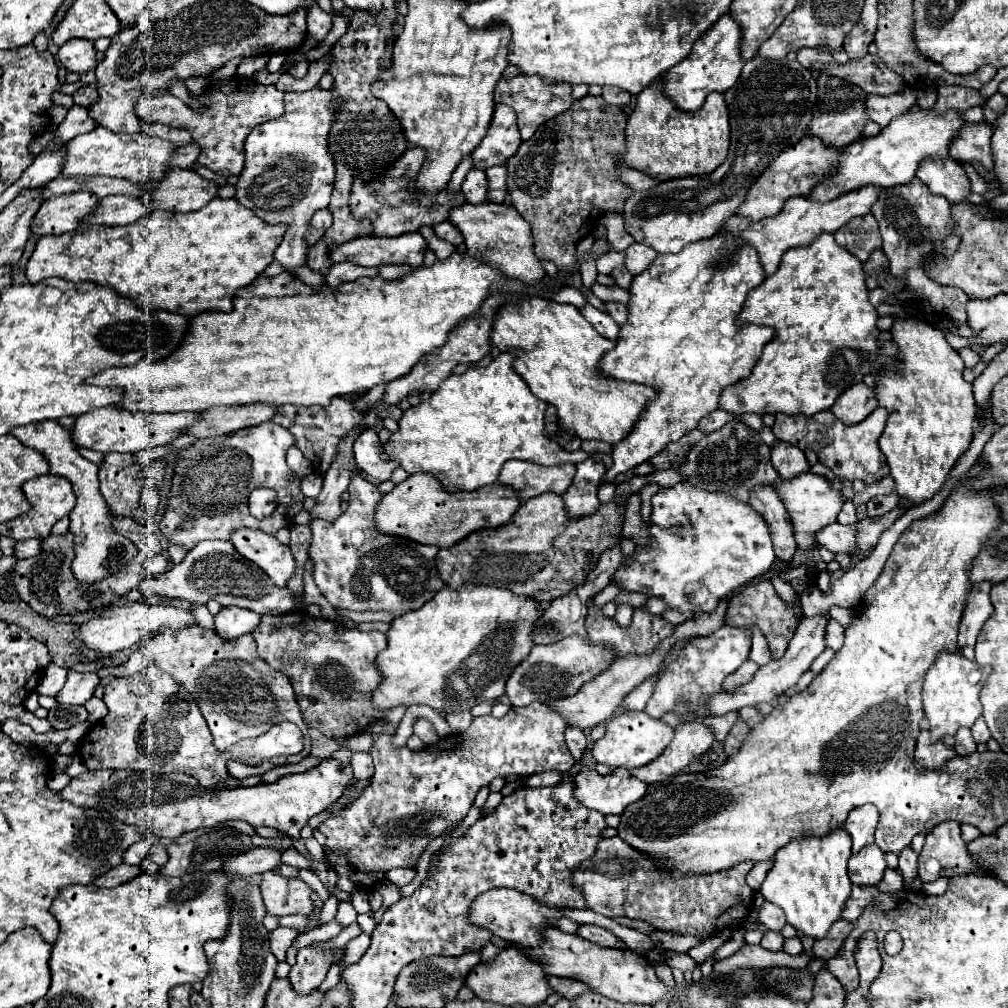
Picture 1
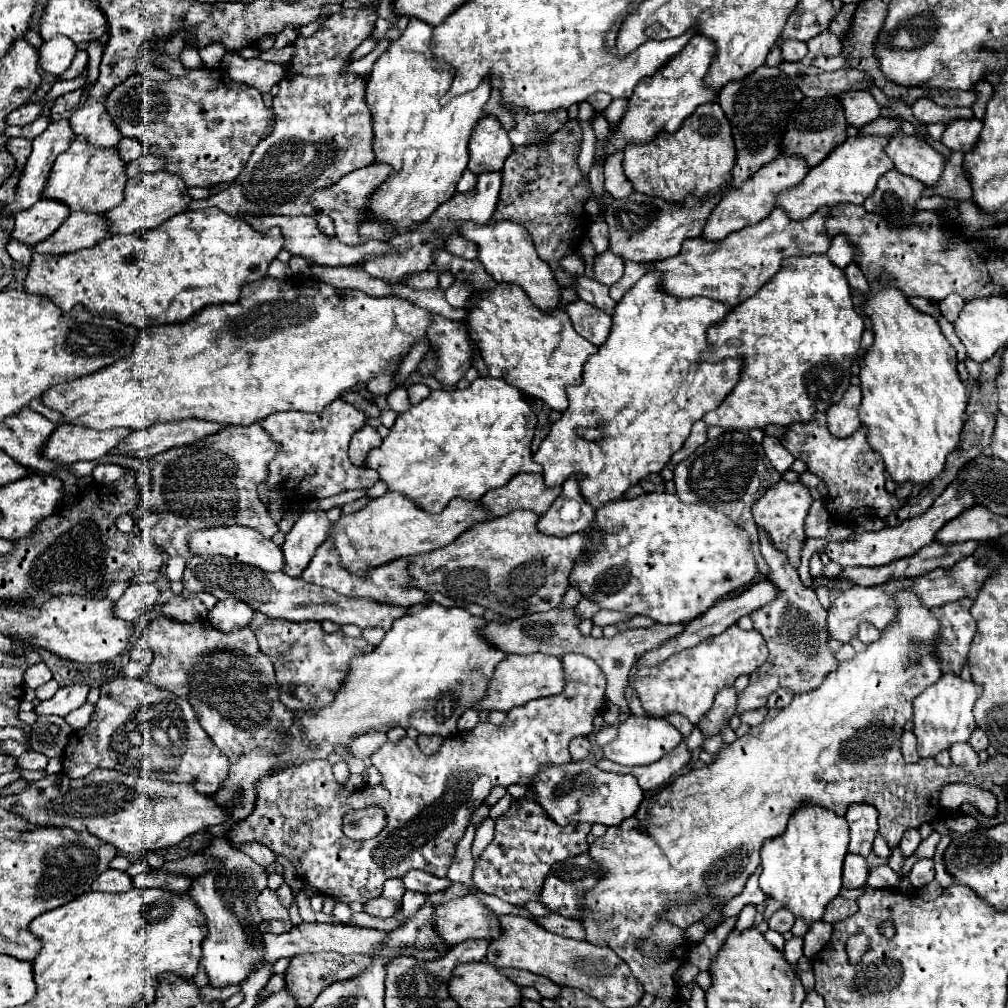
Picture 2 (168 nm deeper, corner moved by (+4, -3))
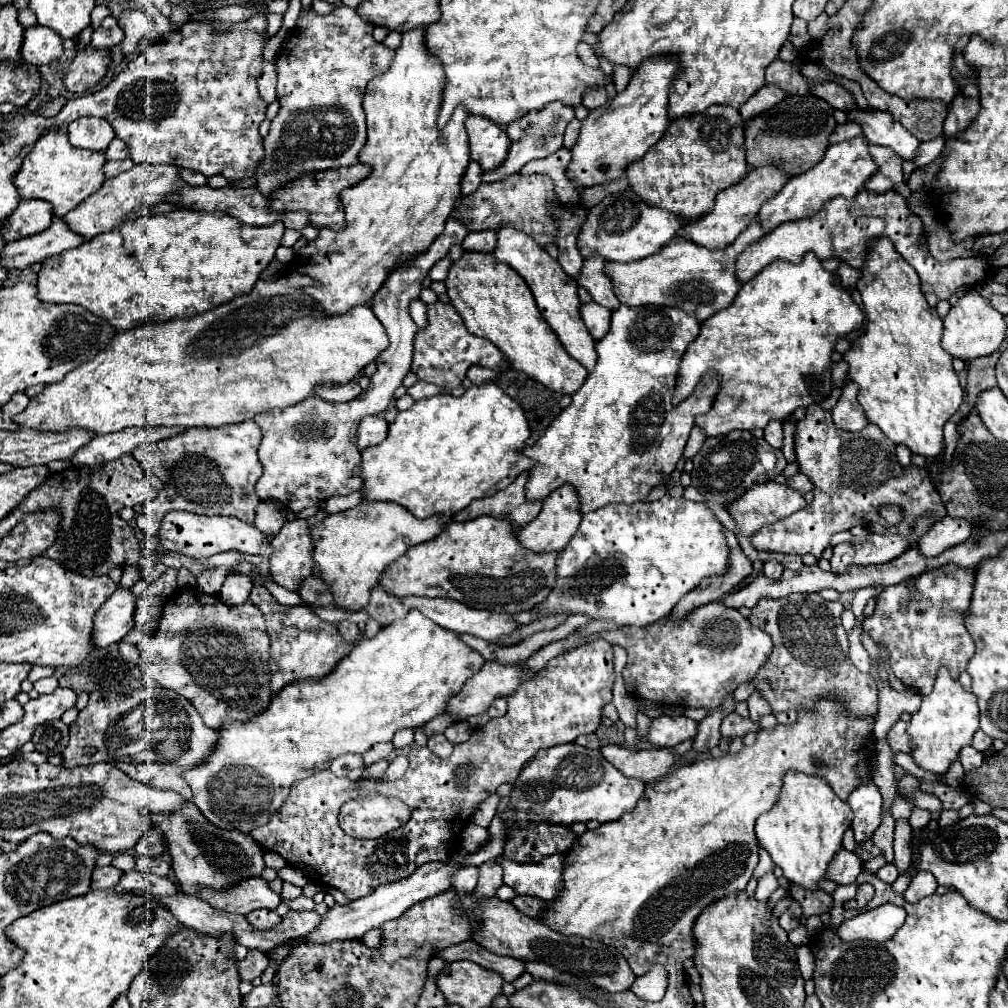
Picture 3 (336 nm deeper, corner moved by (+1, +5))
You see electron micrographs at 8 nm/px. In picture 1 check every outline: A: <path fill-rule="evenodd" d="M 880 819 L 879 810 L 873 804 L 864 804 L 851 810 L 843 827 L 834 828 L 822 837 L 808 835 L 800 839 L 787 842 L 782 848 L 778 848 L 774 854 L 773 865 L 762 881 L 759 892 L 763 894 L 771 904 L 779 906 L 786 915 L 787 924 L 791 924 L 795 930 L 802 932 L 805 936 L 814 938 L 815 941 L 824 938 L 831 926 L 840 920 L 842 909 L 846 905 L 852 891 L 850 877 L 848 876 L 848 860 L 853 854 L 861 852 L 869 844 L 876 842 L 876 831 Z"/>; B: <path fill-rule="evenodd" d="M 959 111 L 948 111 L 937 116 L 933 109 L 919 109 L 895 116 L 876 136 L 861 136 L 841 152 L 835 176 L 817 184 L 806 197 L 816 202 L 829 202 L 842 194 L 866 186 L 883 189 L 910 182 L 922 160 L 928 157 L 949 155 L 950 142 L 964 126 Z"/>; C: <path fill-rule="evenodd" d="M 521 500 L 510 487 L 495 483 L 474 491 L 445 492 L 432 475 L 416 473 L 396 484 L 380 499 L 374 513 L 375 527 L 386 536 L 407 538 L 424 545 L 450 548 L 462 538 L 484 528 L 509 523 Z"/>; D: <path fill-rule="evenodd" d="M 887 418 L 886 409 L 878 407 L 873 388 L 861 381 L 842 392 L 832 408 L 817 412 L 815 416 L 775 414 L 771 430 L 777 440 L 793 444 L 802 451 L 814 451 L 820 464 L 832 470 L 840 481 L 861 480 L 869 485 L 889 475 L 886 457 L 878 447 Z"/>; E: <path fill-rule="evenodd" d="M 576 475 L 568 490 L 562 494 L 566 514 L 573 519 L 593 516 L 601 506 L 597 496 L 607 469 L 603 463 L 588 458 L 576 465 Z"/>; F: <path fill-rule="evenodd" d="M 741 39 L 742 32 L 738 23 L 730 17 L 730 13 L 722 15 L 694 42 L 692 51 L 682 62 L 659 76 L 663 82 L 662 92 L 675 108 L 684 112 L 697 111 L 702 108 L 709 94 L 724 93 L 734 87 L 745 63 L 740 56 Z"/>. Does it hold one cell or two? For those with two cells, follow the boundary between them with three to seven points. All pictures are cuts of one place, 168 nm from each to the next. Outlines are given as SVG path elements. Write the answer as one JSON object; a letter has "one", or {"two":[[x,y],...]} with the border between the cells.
{"A":{"two":[[843,826],[843,829],[851,839],[851,851],[853,853]]},"B":"one","C":"one","D":{"two":[[829,408],[830,412],[837,419],[847,425],[862,421],[876,407],[878,408]]},"E":"one","F":"one"}

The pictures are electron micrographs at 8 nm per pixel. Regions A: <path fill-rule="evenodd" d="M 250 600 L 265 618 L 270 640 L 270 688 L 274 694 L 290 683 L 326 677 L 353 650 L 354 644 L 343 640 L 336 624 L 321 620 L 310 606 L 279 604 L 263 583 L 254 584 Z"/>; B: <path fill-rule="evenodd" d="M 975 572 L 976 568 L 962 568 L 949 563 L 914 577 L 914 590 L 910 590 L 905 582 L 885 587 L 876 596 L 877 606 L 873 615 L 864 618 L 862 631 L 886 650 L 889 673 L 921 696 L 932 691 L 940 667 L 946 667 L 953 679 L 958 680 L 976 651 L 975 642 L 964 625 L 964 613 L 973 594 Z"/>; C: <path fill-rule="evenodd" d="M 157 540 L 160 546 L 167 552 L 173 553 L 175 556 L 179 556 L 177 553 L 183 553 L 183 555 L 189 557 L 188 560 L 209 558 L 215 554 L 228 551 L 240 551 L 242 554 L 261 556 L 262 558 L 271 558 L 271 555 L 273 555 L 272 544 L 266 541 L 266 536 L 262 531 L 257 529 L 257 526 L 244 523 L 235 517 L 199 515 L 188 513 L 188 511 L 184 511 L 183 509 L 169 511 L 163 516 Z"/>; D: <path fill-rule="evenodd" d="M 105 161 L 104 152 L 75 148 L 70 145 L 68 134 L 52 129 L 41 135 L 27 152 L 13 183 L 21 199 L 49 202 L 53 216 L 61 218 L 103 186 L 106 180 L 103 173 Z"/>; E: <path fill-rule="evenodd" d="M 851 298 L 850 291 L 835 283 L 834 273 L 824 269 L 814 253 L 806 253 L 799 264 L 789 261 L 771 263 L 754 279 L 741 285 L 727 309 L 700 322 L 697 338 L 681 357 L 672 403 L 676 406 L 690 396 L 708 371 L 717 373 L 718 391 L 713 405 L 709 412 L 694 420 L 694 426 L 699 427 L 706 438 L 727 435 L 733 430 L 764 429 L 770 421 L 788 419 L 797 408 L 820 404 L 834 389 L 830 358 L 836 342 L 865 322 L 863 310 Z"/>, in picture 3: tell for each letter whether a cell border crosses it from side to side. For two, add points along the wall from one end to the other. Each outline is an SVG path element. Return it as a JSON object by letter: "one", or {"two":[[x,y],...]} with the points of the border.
{"A":"one","B":"one","C":"one","D":"one","E":"one"}

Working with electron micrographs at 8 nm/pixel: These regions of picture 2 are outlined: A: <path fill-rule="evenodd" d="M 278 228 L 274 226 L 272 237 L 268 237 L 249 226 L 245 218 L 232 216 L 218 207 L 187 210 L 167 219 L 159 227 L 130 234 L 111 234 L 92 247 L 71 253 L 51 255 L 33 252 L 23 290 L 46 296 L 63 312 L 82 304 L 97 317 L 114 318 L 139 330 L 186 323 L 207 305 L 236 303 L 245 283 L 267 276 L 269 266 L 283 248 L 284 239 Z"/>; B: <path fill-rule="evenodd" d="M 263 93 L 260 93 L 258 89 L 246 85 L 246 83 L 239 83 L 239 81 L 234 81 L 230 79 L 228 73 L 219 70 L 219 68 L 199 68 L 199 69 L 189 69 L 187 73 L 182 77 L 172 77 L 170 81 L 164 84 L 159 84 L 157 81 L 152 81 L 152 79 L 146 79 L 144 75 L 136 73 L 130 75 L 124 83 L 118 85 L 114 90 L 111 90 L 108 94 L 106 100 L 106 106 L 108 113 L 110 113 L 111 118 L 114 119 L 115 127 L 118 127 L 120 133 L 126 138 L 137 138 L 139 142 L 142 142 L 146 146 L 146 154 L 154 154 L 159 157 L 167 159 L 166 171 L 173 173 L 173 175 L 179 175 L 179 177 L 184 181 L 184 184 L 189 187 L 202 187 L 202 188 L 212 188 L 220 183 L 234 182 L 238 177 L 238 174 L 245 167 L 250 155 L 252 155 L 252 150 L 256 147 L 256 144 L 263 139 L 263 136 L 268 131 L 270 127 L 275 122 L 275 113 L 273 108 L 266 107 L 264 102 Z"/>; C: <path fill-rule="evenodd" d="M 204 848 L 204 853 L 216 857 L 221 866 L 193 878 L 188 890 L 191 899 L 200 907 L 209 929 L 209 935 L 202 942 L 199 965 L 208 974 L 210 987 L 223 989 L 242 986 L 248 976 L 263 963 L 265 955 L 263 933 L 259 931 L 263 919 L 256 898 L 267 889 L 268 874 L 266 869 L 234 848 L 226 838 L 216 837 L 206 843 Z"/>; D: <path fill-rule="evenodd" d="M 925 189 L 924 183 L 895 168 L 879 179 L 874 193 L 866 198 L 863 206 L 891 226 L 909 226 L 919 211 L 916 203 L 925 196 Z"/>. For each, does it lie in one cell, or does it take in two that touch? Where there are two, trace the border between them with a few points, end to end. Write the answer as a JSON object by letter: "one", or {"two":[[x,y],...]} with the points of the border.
{"A":"one","B":"one","C":"one","D":"one"}

